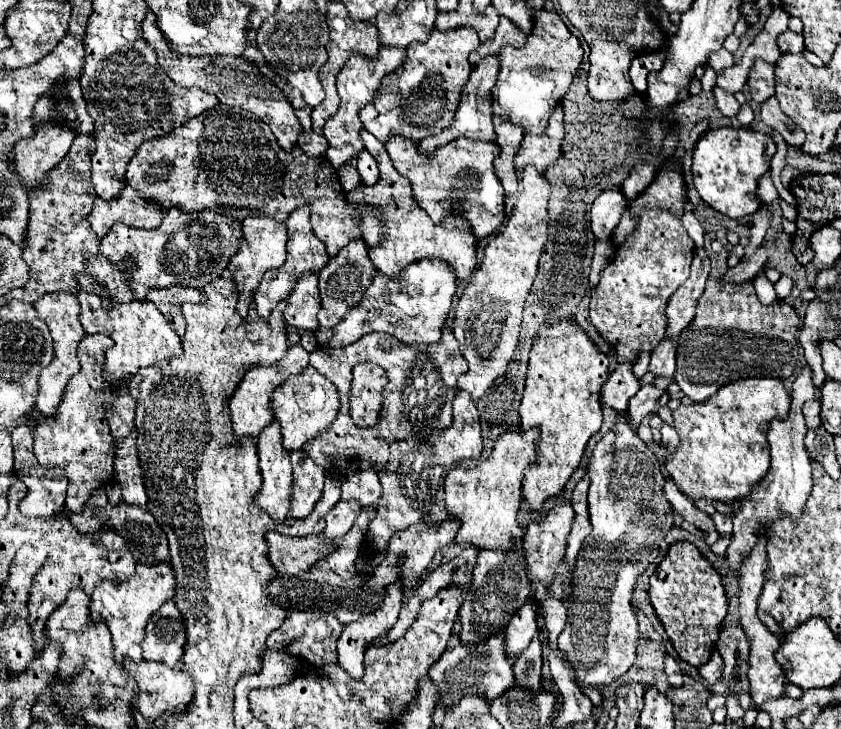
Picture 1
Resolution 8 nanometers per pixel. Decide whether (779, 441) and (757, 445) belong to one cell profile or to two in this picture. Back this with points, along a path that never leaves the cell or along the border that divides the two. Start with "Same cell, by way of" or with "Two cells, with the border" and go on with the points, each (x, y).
Two cells, with the border (755, 485), (766, 476), (769, 464), (771, 463), (770, 446), (767, 440), (769, 424), (774, 419), (785, 419), (785, 416), (788, 416), (791, 404)

